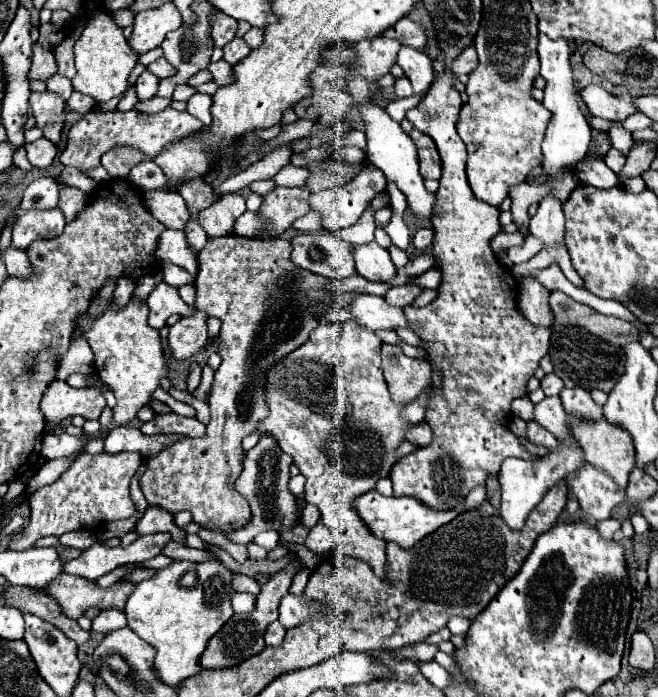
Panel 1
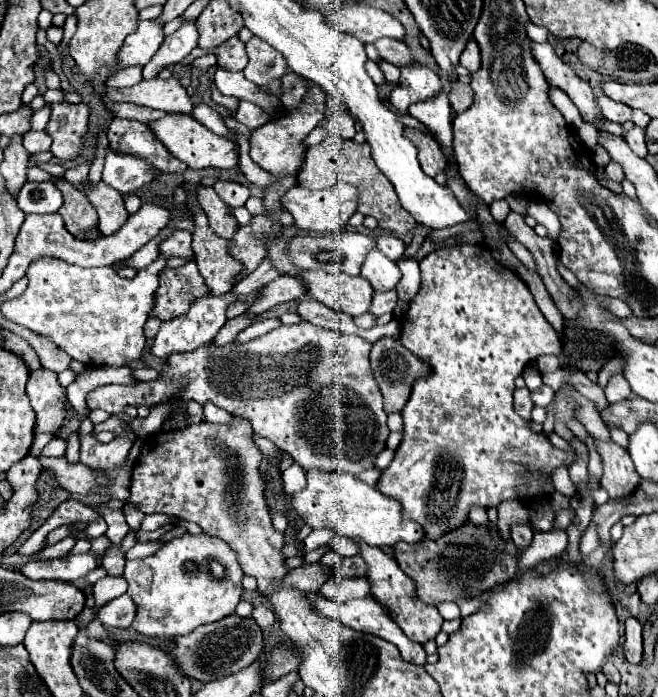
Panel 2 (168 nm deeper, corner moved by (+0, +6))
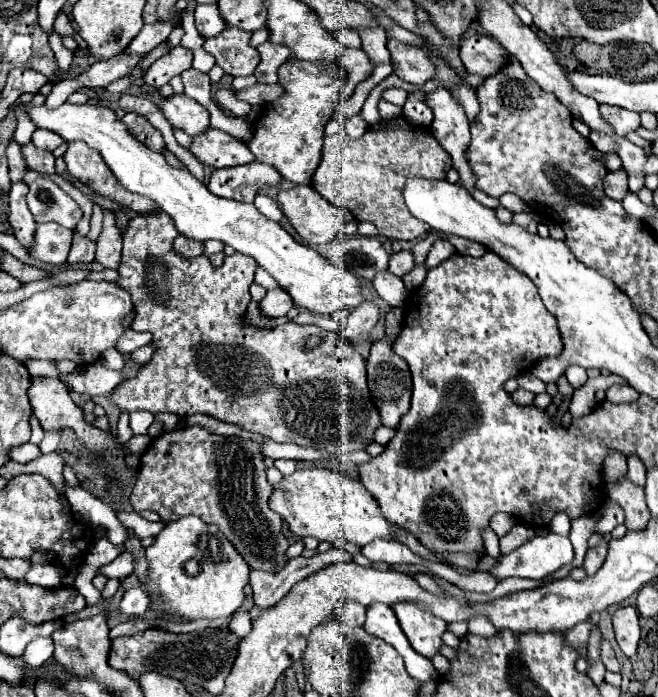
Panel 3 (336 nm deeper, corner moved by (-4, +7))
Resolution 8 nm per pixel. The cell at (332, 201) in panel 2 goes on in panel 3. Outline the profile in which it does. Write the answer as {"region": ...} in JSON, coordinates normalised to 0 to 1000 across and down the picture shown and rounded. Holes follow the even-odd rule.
{"region":[[[453,264],[441,273],[422,275],[422,293],[426,293],[429,304],[435,307],[435,313],[441,316],[441,321],[447,324],[447,330],[468,350],[495,350],[495,347],[502,347],[505,341],[511,341],[517,336],[523,321],[538,316],[529,301],[492,287],[480,273],[474,273],[471,267],[462,267],[462,264]]]}

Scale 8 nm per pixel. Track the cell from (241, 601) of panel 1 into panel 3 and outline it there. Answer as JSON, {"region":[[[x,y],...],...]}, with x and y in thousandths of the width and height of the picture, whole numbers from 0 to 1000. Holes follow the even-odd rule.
{"region":[[[362,875],[362,878],[353,884],[347,901],[350,901],[353,907],[362,907],[362,912],[374,912],[374,910],[383,904],[383,887],[380,887],[380,878]]]}

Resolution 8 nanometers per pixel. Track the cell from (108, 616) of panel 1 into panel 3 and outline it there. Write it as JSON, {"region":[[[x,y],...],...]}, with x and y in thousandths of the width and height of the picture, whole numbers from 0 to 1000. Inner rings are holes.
{"region":[[[213,841],[188,849],[188,858],[185,858],[182,869],[179,869],[182,881],[198,884],[198,887],[210,887],[222,875],[225,875],[225,855],[222,855],[222,849]]]}

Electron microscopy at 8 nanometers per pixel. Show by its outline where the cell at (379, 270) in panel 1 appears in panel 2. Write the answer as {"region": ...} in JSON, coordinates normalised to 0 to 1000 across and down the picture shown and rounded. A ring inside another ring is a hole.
{"region":[[[565,357],[550,380],[550,392],[553,400],[562,403],[562,409],[568,412],[568,418],[590,418],[599,415],[608,403],[608,386],[602,383],[599,374],[593,374],[584,363],[578,363],[574,357]]]}

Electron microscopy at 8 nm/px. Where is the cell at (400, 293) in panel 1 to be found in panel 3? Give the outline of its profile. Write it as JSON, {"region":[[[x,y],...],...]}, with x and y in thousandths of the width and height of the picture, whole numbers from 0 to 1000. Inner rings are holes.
{"region":[[[553,430],[547,442],[538,442],[532,456],[526,459],[523,471],[517,473],[517,485],[535,491],[535,485],[547,482],[550,476],[559,476],[568,471],[568,465],[578,456],[578,442],[565,430]]]}

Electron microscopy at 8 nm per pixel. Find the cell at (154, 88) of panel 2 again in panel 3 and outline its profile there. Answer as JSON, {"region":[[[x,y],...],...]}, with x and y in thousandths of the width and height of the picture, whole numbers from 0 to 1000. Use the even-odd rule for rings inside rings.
{"region":[[[264,135],[258,141],[246,141],[246,149],[240,155],[261,181],[280,187],[289,195],[310,192],[310,187],[319,181],[316,158],[283,135]]]}

